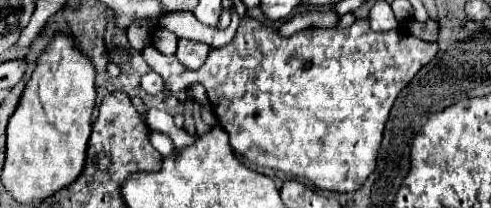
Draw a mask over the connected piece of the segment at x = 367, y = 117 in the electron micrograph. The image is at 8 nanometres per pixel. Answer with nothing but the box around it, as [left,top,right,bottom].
[143,16,437,192]

